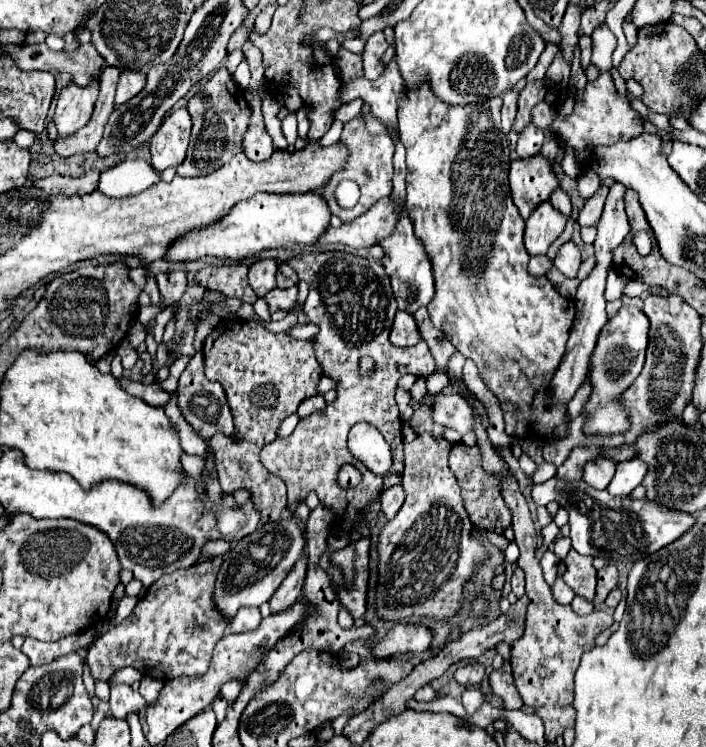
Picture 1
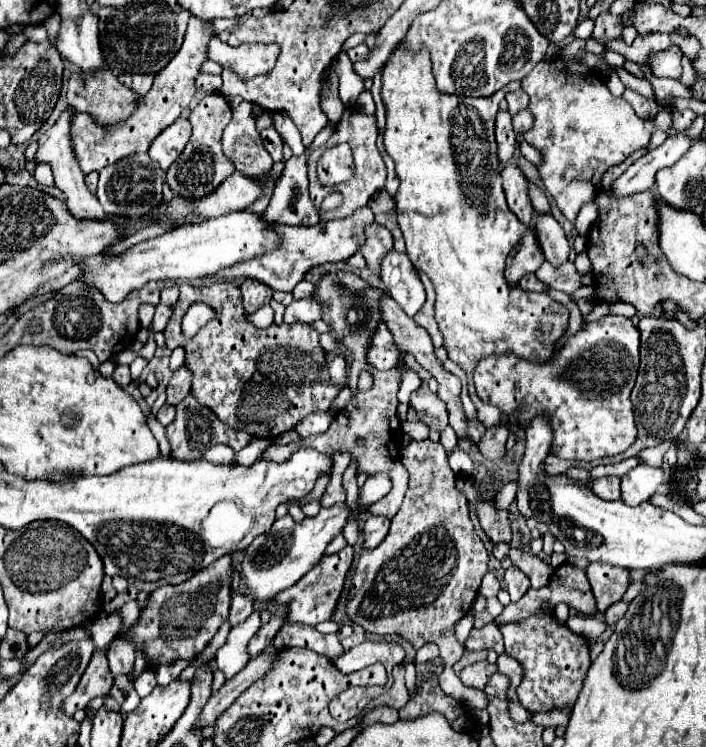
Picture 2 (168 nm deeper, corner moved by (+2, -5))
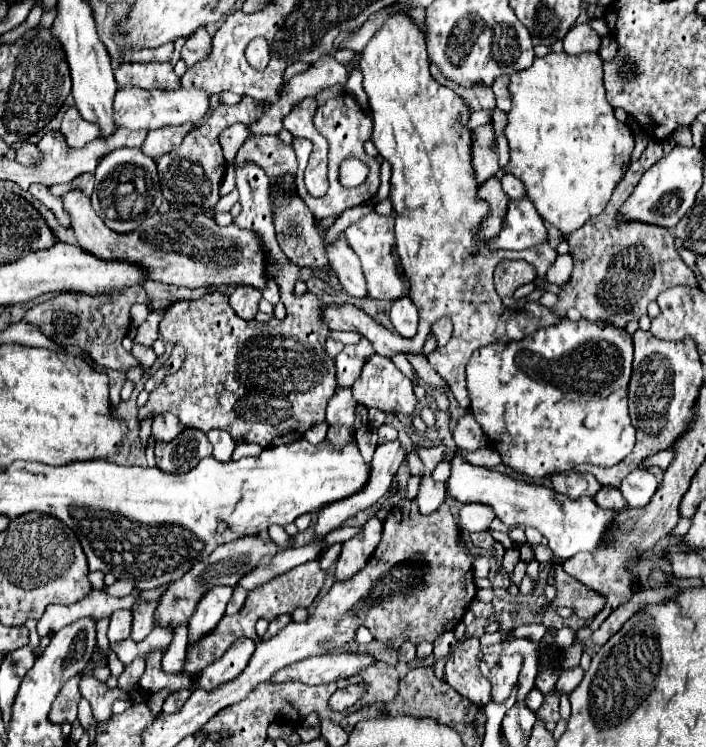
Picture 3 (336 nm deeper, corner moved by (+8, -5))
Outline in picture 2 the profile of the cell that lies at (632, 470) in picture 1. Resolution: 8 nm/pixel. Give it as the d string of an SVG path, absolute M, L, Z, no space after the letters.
M637 465L627 475L621 477L621 501L627 505L639 505L647 501L665 481L663 469L649 465Z

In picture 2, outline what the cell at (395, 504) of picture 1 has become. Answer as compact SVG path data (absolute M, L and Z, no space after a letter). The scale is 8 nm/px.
M371 515L365 523L365 529L363 529L363 533L365 533L363 547L367 547L367 549L377 547L385 539L385 535L389 533L389 525L391 525L391 521L387 517Z

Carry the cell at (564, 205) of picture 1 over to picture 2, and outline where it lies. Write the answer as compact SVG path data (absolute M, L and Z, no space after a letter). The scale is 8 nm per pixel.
M529 185L529 197L531 197L531 203L533 203L537 213L551 213L551 205L549 205L545 191L541 191L535 185Z

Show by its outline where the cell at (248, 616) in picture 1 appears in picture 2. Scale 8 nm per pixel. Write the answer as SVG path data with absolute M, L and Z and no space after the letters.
M239 593L232 595L231 613L229 613L229 623L231 623L231 627L243 623L251 613L253 613L253 601L251 601L249 597L239 595Z

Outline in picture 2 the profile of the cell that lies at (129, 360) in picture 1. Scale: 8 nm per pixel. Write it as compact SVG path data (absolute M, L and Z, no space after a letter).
M117 365L115 367L115 373L113 373L113 379L117 381L117 385L125 387L129 381L131 381L131 373L129 373L129 365Z

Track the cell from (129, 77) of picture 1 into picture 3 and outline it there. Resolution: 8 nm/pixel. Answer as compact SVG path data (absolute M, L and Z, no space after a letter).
M121 63L115 71L119 87L133 85L139 89L179 89L179 77L169 63Z

